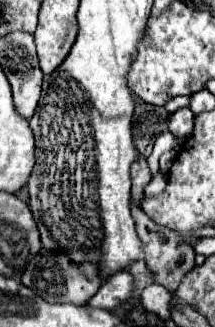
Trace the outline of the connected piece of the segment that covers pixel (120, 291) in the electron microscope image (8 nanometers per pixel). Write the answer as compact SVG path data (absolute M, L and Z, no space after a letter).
M119 271L117 275L111 275L111 279L107 279L97 291L97 295L89 301L89 307L113 311L131 297L133 281L135 277L129 271Z

